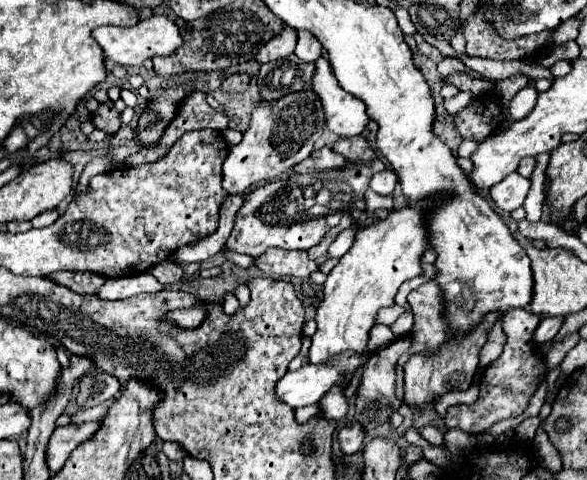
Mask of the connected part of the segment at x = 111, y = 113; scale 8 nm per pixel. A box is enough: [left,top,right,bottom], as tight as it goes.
[91,100,121,136]

